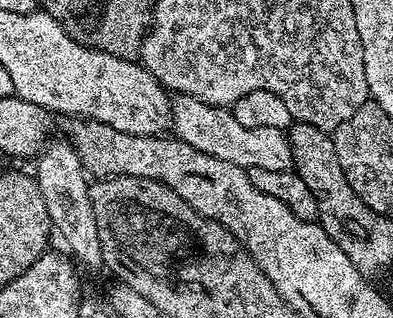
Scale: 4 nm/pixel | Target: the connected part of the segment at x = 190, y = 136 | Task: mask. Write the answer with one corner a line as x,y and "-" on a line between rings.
185,94
173,97
171,103
175,137
181,138
183,142
190,144
198,152
218,156
218,160
230,160
230,164
238,164
243,170
267,168
274,172
286,172
293,169
292,149
285,131
278,128
242,128
242,124
238,124
238,120
234,120
231,109
222,106
211,106
202,100
191,98

